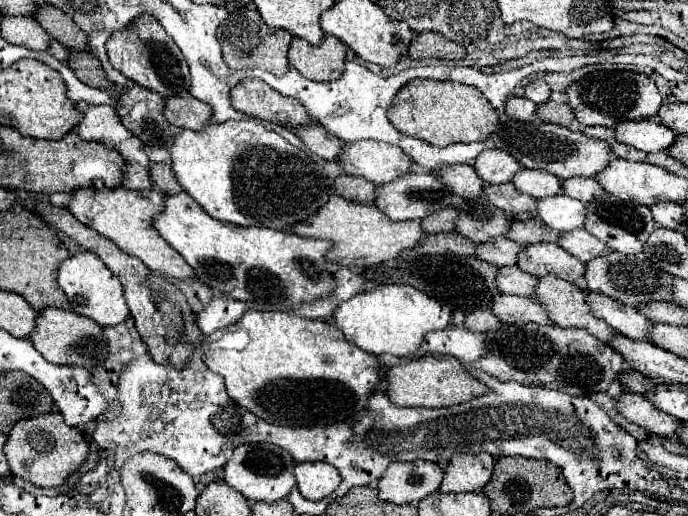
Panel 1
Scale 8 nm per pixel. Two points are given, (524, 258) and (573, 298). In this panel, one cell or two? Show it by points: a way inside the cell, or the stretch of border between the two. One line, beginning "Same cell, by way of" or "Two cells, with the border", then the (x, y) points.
Two cells, with the border (537, 278), (552, 275), (558, 278), (562, 278), (562, 280), (567, 280), (571, 283), (574, 283)

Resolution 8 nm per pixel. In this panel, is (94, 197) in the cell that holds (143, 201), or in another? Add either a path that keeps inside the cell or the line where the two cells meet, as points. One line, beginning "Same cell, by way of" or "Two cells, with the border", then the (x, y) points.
Same cell, by way of (120, 205)

